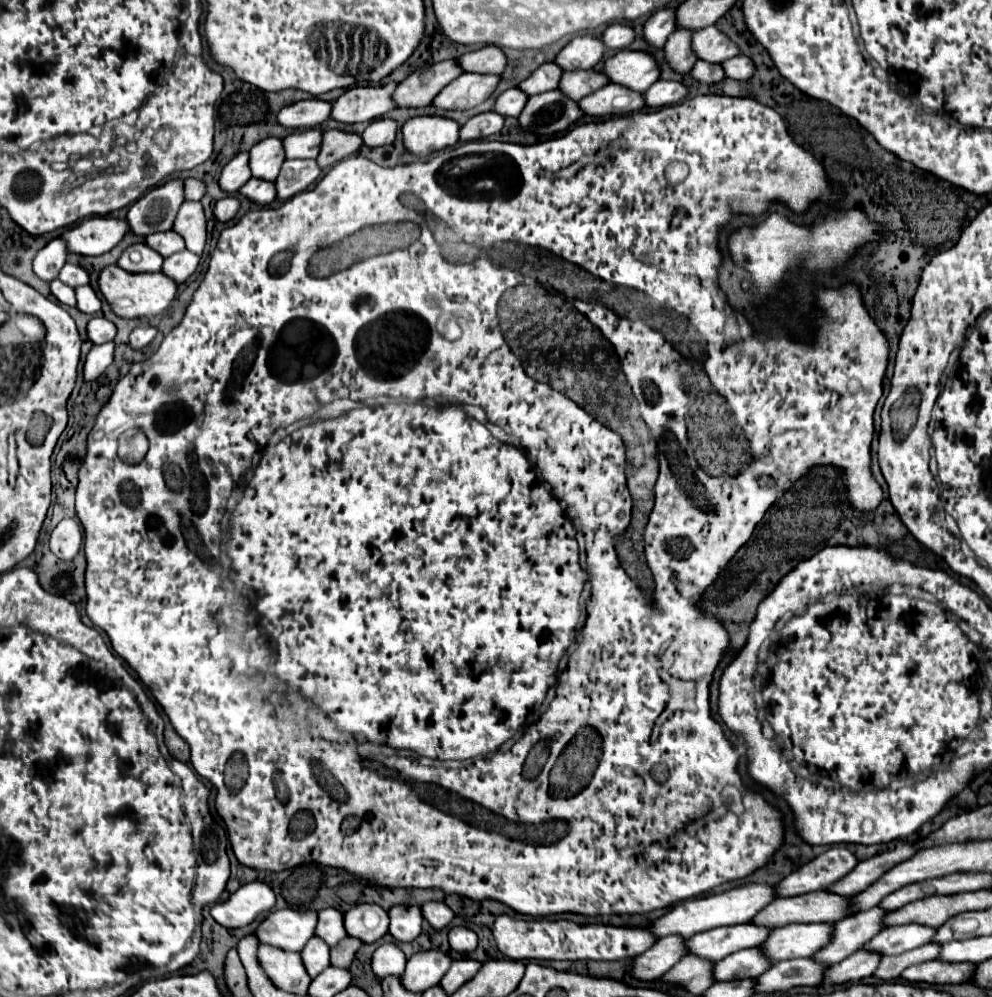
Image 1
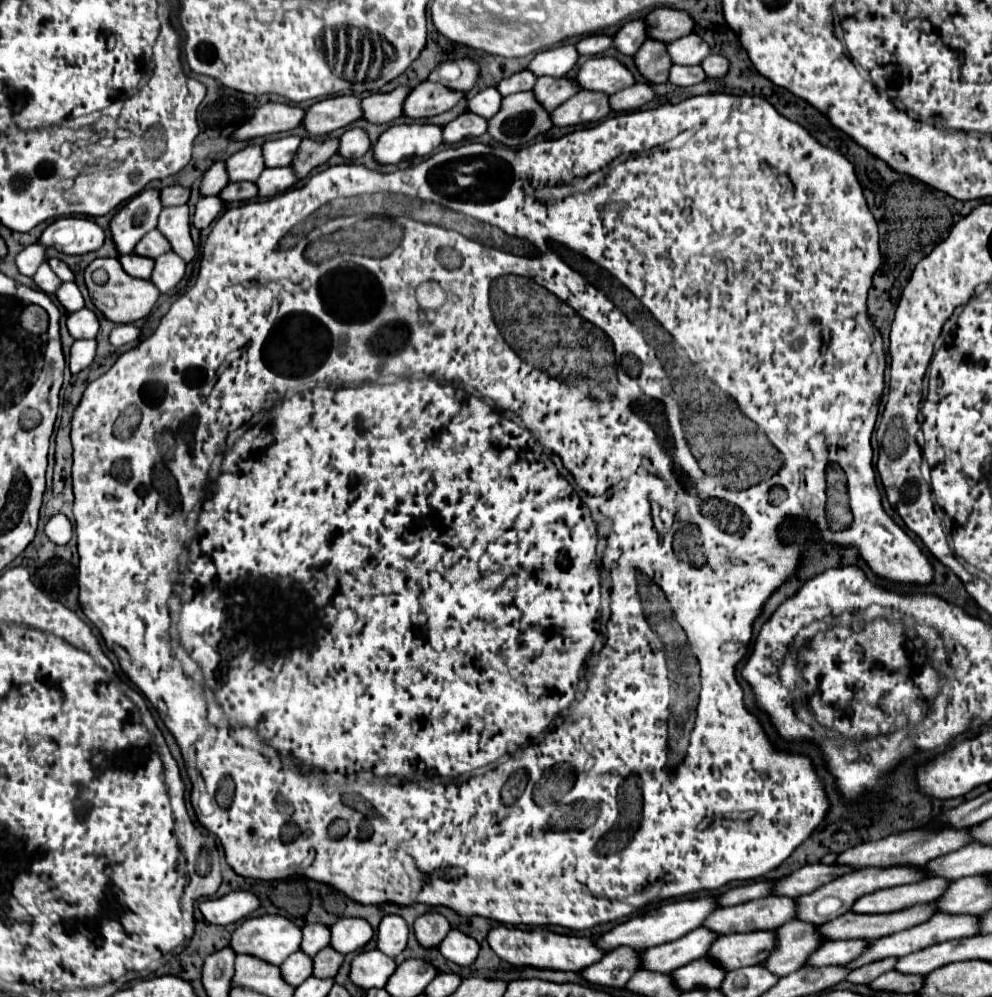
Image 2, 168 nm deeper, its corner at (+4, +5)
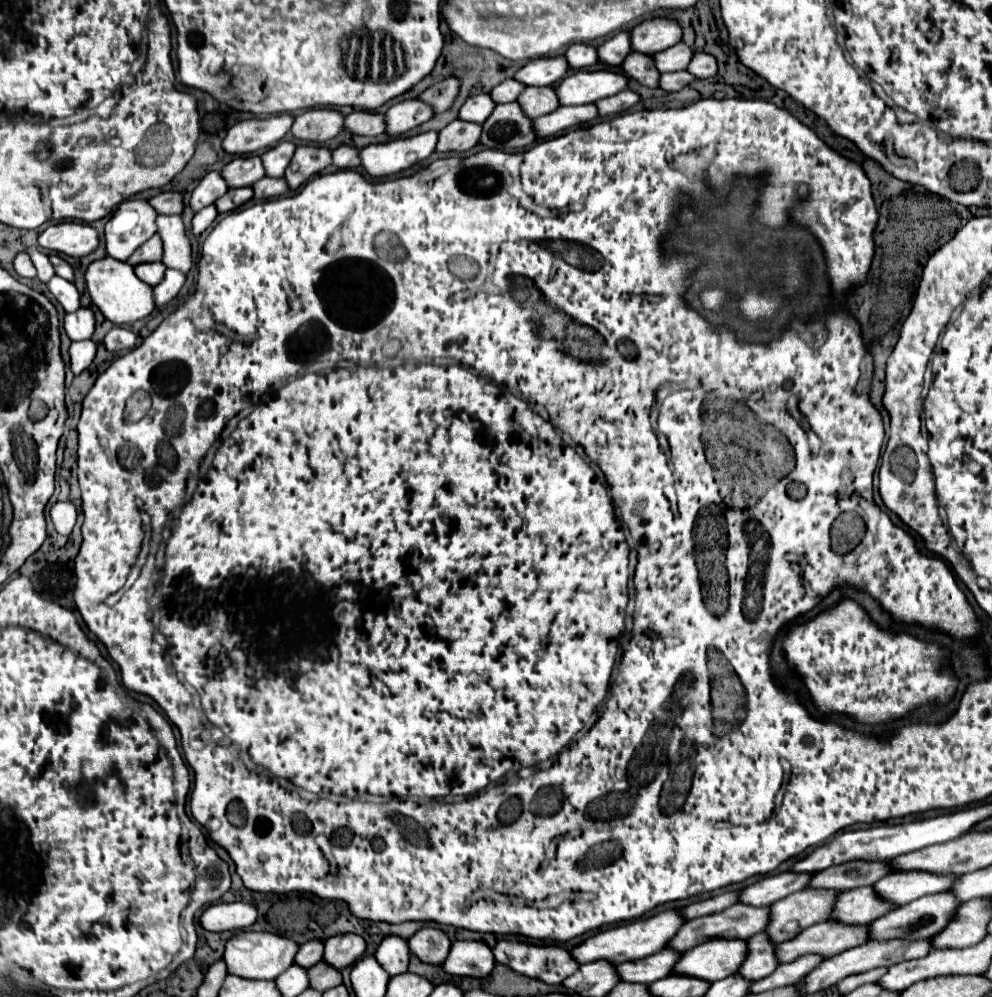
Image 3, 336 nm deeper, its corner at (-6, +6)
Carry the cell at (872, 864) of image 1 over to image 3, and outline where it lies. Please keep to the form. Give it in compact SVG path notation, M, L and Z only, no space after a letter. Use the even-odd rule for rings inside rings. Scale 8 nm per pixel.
M781 872L761 878L741 890L741 902L755 908L769 906L793 892L807 888L809 878L811 874L795 874L795 872Z

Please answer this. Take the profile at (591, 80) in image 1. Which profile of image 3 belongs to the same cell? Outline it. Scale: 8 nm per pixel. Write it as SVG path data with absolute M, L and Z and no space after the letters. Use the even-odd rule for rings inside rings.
M529 86L529 88L525 88L519 94L517 104L521 104L521 110L531 120L535 120L535 118L539 118L543 114L549 114L555 108L559 108L555 90L551 86L545 86L545 88L533 88L533 86Z

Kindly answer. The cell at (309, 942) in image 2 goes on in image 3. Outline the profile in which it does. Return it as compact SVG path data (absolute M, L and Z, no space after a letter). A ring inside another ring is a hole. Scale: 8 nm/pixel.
M311 940L311 942L305 942L297 950L297 956L295 956L295 962L293 964L301 966L301 968L311 968L321 958L323 958L323 942L321 940Z

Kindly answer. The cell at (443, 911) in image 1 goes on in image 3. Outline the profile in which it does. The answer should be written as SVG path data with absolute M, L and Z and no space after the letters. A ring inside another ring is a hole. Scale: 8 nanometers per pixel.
M421 928L409 940L409 950L425 964L441 964L447 958L451 940L439 928Z

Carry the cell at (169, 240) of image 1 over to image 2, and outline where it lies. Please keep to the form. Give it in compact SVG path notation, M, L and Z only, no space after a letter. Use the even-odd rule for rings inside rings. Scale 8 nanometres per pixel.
M153 229L147 235L143 235L143 239L133 249L133 253L143 255L143 257L151 257L151 259L157 259L159 255L163 255L167 251L171 251L171 243L157 229Z

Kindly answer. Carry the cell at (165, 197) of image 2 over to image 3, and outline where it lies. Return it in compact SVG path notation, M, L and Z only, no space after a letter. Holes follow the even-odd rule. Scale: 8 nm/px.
M161 192L153 196L149 204L153 206L153 210L157 210L157 214L165 214L165 216L183 212L183 198L179 192Z

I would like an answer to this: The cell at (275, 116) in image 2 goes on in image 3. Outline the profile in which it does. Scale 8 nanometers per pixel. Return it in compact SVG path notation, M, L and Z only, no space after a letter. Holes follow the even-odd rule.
M273 114L237 122L227 130L223 140L223 150L233 156L255 154L275 146L291 128L293 116L289 114Z

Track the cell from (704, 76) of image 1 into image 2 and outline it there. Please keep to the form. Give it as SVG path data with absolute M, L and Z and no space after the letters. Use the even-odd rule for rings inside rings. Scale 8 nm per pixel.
M673 65L669 71L669 81L679 87L689 87L705 81L707 75L703 73L701 65Z

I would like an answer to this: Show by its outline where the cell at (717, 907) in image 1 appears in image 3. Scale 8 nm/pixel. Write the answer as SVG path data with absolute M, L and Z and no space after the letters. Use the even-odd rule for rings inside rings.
M667 910L661 912L657 916L651 918L643 918L643 920L633 920L615 928L609 928L605 932L593 934L587 940L583 940L579 946L575 946L569 954L573 956L573 960L579 960L579 964L587 964L593 960L609 960L609 964L617 966L621 962L629 962L629 960L641 960L645 956L651 956L653 952L659 952L667 946L667 940L675 936L675 932L679 930L679 926L685 920L681 918L681 914L677 910Z

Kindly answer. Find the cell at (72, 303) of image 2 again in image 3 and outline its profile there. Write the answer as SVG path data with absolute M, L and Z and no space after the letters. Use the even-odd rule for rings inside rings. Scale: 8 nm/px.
M53 276L47 284L49 292L55 296L55 300L63 306L65 312L75 312L79 310L79 292L77 288L73 286L73 282L69 280L63 280L59 276Z

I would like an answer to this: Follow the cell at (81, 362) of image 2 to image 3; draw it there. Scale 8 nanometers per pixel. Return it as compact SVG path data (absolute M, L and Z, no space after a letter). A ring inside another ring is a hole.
M81 340L81 342L73 342L69 348L69 366L71 372L77 376L81 374L95 358L95 342L91 340Z

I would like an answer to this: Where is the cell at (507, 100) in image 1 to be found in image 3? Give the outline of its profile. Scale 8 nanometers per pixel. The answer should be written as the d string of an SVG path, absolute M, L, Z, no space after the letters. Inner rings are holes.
M479 94L479 96L471 96L465 100L465 104L459 110L459 120L467 120L467 122L475 122L475 124L483 124L489 114L493 112L495 102L491 100L489 94Z

